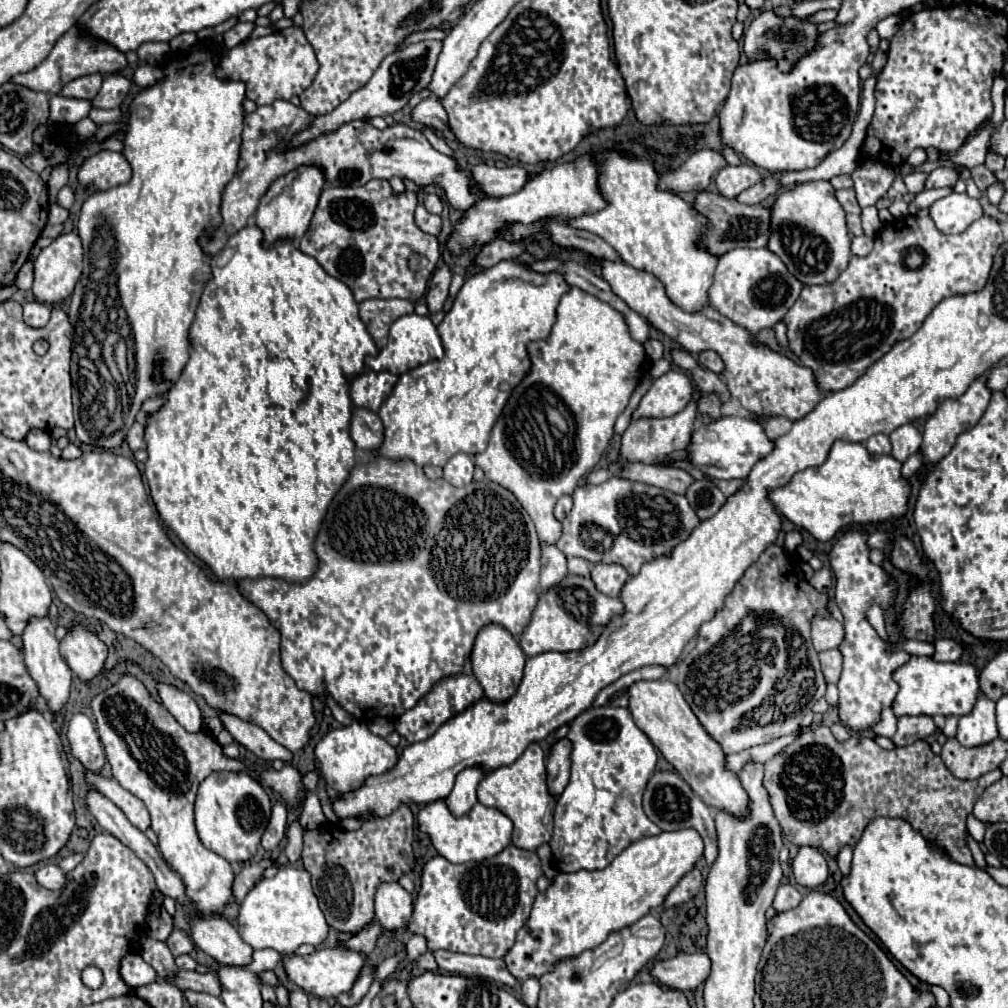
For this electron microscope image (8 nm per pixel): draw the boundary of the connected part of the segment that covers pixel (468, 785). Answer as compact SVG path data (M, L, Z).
M470 767L470 769L464 769L458 777L456 777L456 785L452 789L452 793L446 797L446 803L450 807L450 811L460 817L464 813L470 811L470 807L474 807L474 803L478 801L476 799L476 787L478 787L478 781L484 777L486 773L478 767Z

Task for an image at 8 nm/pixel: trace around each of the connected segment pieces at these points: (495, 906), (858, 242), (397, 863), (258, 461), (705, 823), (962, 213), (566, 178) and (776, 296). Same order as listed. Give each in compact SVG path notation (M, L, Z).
M508 845L488 861L468 861L452 865L436 855L422 869L420 891L414 901L414 913L408 931L424 935L428 949L446 949L452 953L482 955L500 959L516 939L518 929L526 923L534 897L536 881L542 875L536 851Z
M868 235L854 237L852 239L852 253L858 255L858 257L866 257L872 251L872 245L874 245L874 239L868 237Z
M408 805L390 817L368 819L358 831L346 833L336 827L304 831L304 869L312 875L314 893L330 927L358 933L374 921L374 891L384 881L398 881L414 867L414 815Z
M256 225L244 227L228 239L226 247L218 255L210 259L210 269L212 279L204 287L194 323L190 327L190 359L180 377L164 393L164 405L156 413L148 413L144 429L148 461L144 463L144 475L150 485L150 495L164 525L168 525L178 535L178 539L214 571L216 577L280 577L294 583L306 581L316 569L314 537L320 529L324 513L354 467L354 441L350 439L352 401L348 387L354 375L364 371L364 357L376 355L378 349L358 315L358 303L354 301L352 291L342 281L330 277L314 257L300 253L292 239L278 239L272 247L264 247L262 231Z
M654 773L646 785L644 791L644 811L650 821L654 821L662 831L676 831L676 829L696 829L704 841L704 855L706 863L712 865L712 861L718 855L716 847L716 829L710 809L704 805L704 801L690 789L690 785L678 775L678 773Z
M950 193L930 207L930 217L942 233L962 233L982 215L984 211L980 201L966 193Z
M590 153L582 155L574 163L562 163L556 165L554 169L546 169L526 183L526 187L514 195L508 197L486 197L478 201L472 209L466 211L462 221L456 225L454 233L450 235L448 249L452 253L460 253L462 247L474 245L474 243L488 243L496 237L498 229L520 221L524 225L546 219L546 217L556 217L556 219L574 219L580 217L582 213L596 213L604 209L604 199L596 187L596 165L590 157Z
M734 249L720 257L708 301L732 323L756 335L766 327L774 327L794 305L802 291L802 283L790 275L786 265L768 249Z

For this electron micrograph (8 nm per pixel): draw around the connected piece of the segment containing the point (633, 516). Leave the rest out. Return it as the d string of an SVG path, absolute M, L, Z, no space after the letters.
M610 477L602 485L590 485L590 483L578 485L572 493L572 499L574 499L574 507L568 513L568 517L562 521L562 535L556 547L566 557L582 557L588 563L618 563L630 575L636 575L646 561L652 561L668 553L672 547L684 541L692 533L692 529L700 523L700 519L696 517L694 509L690 507L684 495L676 495L666 489L648 487L646 483L634 483L618 477Z

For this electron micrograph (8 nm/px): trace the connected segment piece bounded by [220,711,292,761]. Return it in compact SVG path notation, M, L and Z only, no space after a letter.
M220 711L220 721L224 723L224 727L230 731L230 735L244 745L248 751L252 751L254 755L258 755L260 759L266 761L274 761L274 759L282 759L282 761L290 761L292 753L288 749L284 749L282 745L278 745L262 727L258 727L256 723L244 721L236 715L224 713Z

